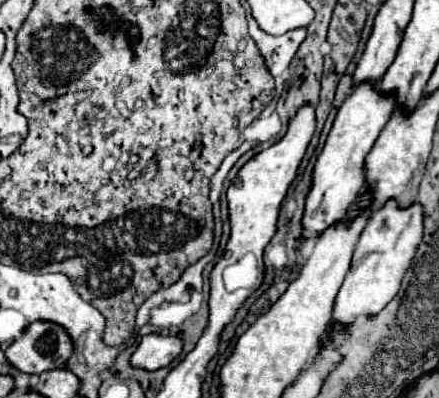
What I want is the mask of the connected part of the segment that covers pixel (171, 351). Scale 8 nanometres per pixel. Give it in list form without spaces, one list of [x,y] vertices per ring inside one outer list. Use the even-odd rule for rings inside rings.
[[[146,335],[130,357],[130,365],[144,371],[158,371],[168,367],[182,351],[182,341],[168,335]]]

